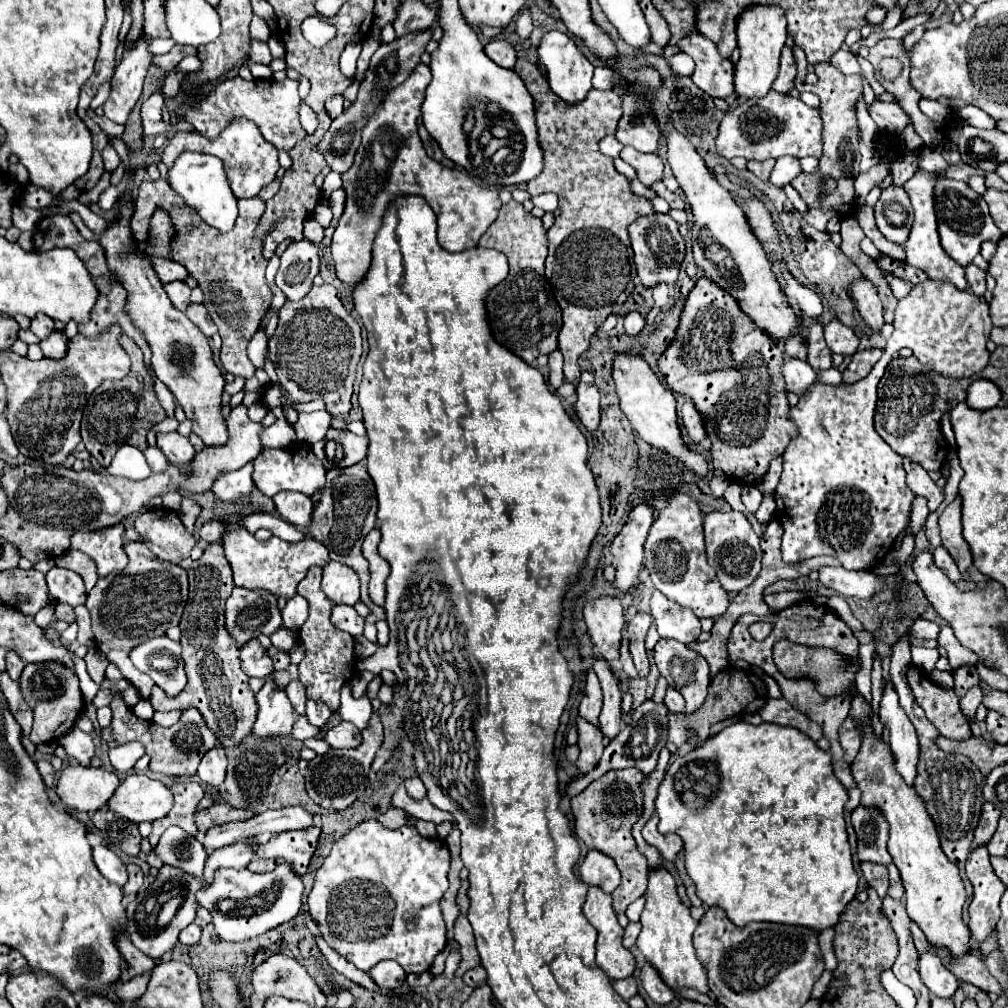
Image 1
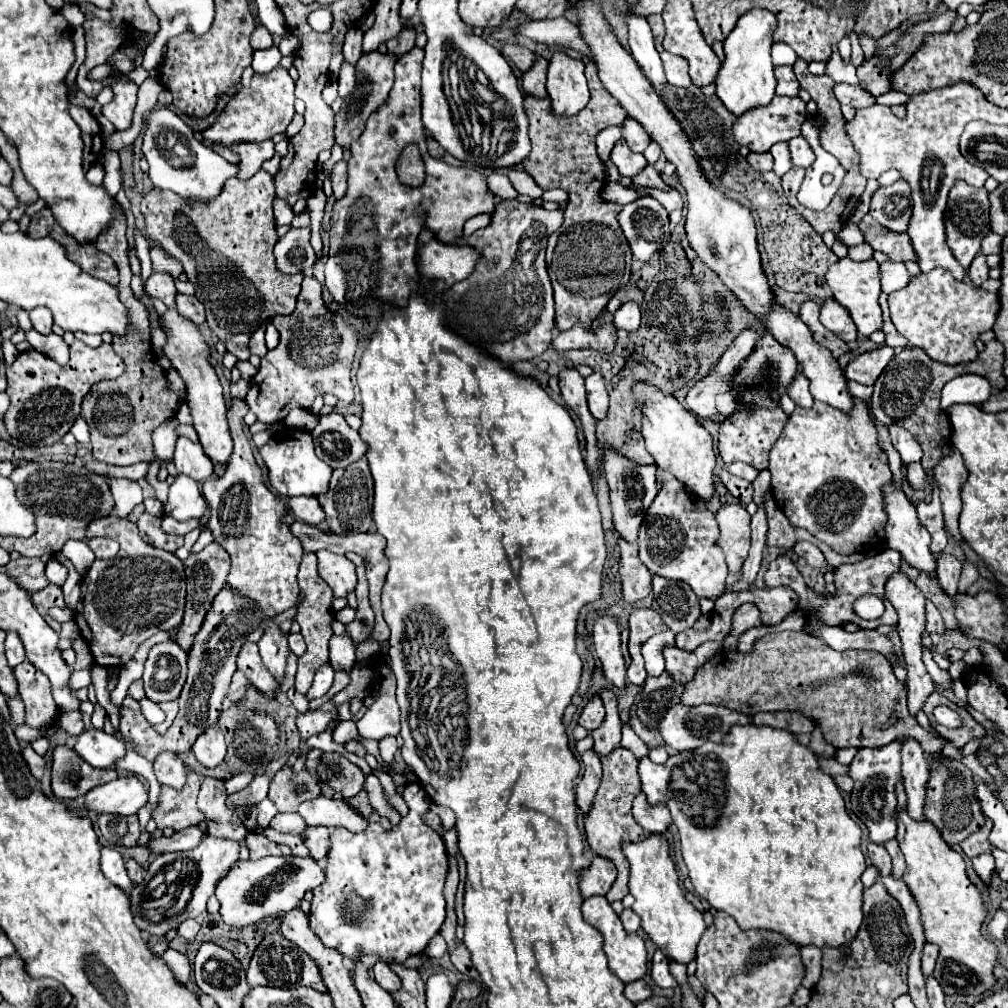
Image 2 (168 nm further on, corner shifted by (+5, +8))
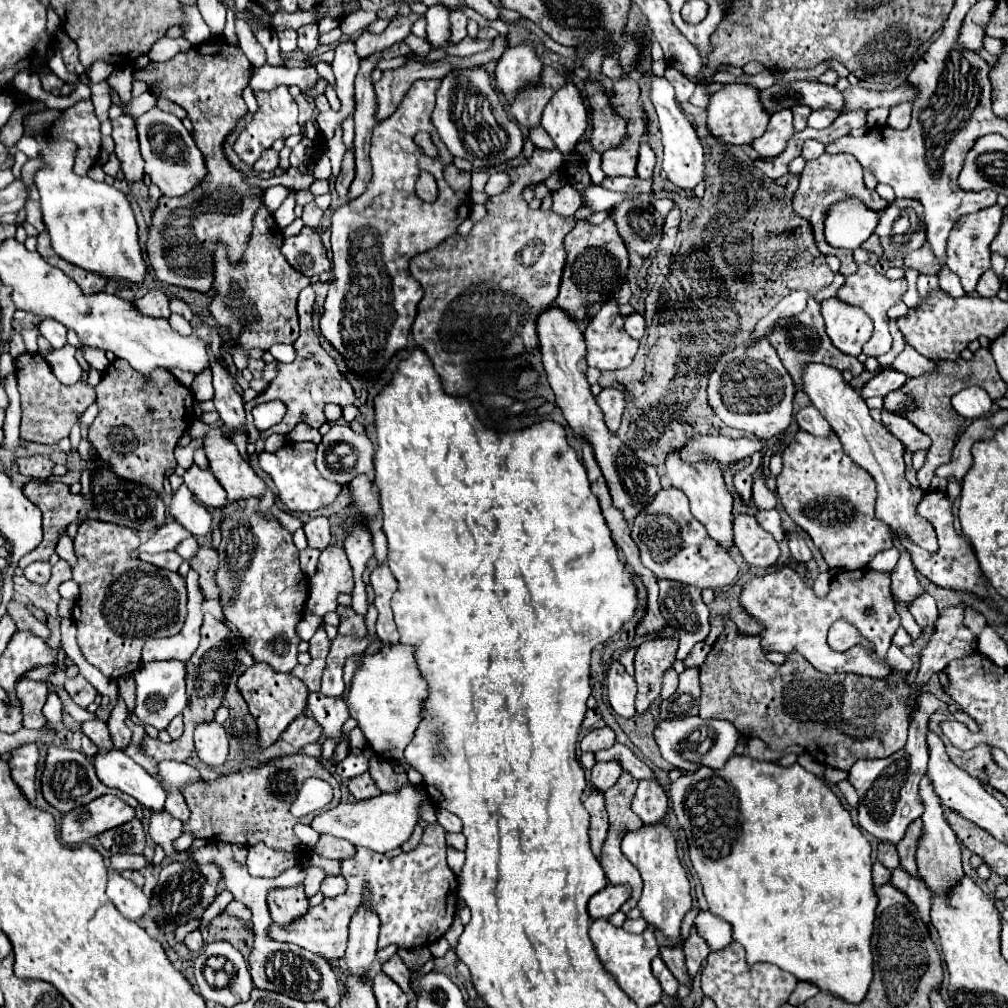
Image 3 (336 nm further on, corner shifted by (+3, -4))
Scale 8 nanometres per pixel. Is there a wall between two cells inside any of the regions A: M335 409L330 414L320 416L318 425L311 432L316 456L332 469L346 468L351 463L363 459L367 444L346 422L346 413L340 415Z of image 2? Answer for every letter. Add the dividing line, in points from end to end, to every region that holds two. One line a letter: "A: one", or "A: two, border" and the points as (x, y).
A: one

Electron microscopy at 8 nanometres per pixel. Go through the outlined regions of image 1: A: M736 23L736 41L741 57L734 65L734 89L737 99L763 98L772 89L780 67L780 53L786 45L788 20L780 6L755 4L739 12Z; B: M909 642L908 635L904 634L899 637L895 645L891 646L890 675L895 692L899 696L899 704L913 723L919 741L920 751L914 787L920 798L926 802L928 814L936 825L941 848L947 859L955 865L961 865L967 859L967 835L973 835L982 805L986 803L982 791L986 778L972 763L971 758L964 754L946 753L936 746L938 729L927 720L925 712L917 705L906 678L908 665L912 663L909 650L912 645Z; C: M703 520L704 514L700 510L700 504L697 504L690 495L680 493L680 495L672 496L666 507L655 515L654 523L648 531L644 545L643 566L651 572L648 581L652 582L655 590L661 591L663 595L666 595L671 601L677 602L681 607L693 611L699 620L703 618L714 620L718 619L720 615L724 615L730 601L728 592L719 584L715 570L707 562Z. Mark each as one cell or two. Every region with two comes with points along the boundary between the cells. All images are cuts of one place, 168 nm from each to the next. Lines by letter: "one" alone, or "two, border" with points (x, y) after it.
A: one
B: one
C: one

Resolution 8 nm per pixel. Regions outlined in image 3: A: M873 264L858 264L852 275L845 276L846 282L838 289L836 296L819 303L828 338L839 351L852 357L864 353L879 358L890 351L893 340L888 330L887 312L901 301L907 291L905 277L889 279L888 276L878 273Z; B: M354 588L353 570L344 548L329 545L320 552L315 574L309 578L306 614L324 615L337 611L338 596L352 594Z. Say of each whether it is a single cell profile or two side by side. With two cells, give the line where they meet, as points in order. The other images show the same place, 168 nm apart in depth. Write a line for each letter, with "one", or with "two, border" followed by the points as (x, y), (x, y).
A: two, border (834, 296), (857, 306), (871, 320), (872, 331), (861, 347), (863, 352)
B: one

